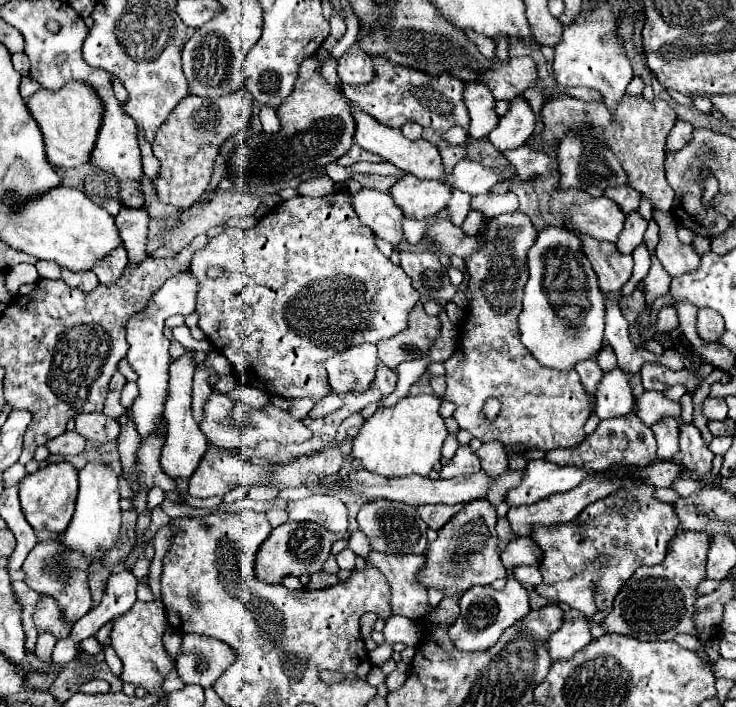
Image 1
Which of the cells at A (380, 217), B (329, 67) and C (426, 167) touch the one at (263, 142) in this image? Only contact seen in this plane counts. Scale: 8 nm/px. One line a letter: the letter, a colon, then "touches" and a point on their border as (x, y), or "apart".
A: apart
B: touches (325, 78)
C: touches (354, 122)

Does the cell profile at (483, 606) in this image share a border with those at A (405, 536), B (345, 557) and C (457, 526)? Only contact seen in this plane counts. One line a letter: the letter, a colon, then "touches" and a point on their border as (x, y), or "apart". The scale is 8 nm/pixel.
A: apart
B: apart
C: touches (475, 586)

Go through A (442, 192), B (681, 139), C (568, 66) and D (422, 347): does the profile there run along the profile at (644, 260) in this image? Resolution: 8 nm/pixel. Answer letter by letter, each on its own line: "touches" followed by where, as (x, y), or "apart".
A: apart
B: apart
C: apart
D: apart

